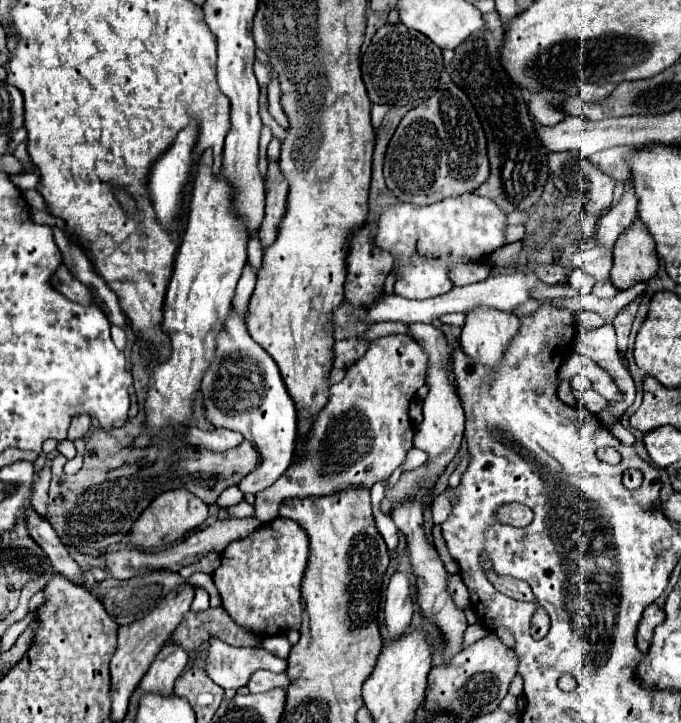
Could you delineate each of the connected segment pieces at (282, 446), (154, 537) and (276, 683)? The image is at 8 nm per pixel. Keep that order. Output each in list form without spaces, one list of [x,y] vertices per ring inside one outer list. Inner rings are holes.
[[[230,309],[230,315],[226,317],[226,323],[222,327],[222,331],[218,333],[218,343],[216,343],[216,353],[214,359],[210,363],[210,367],[206,369],[206,377],[202,377],[202,387],[200,387],[202,399],[204,399],[204,413],[206,419],[212,423],[212,427],[224,427],[232,431],[240,432],[246,440],[254,443],[254,449],[260,455],[260,463],[258,467],[254,467],[254,471],[250,471],[250,475],[246,475],[238,487],[242,493],[258,493],[264,487],[272,485],[284,471],[286,467],[290,467],[292,463],[292,455],[294,455],[294,445],[296,445],[296,409],[294,403],[282,383],[278,365],[274,363],[274,359],[250,337],[244,319]]]
[[[186,489],[166,491],[166,493],[158,495],[158,499],[154,499],[150,503],[150,507],[146,507],[146,511],[142,511],[142,515],[136,519],[136,523],[128,535],[128,543],[134,547],[144,547],[144,549],[170,545],[170,543],[180,541],[184,537],[184,533],[188,533],[188,531],[196,529],[200,523],[204,523],[206,517],[208,517],[208,505],[202,503],[202,499],[198,499],[190,491],[186,491]]]
[[[256,671],[248,681],[248,689],[250,689],[250,693],[264,693],[264,691],[270,691],[274,687],[286,689],[286,683],[290,683],[290,677],[286,675],[286,671],[284,673]]]

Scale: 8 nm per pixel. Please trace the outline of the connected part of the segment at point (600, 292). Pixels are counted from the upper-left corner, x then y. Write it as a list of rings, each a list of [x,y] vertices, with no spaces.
[[[606,277],[606,279],[600,279],[600,281],[596,281],[596,285],[594,285],[592,293],[600,298],[606,299],[616,296],[619,293],[619,290],[614,287],[614,283],[610,283],[610,277]]]

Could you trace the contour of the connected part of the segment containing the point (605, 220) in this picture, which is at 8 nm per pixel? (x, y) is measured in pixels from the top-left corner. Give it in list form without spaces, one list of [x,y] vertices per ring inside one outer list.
[[[630,185],[624,187],[622,199],[608,209],[608,213],[600,221],[598,229],[598,245],[612,247],[622,233],[624,227],[628,227],[634,221],[636,215],[636,203],[634,203],[634,189]]]

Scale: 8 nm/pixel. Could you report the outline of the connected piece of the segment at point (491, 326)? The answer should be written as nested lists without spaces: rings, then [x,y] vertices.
[[[478,307],[478,311],[466,315],[466,323],[462,325],[462,349],[474,361],[494,367],[502,361],[502,353],[518,333],[518,327],[520,319],[514,313],[486,311],[486,307]]]

